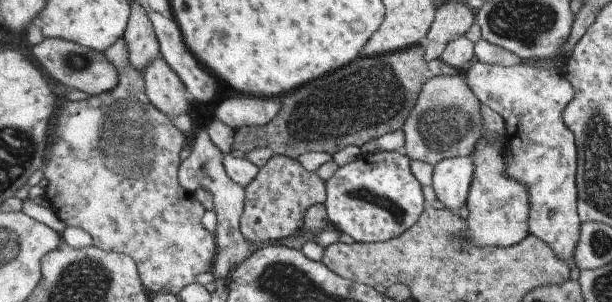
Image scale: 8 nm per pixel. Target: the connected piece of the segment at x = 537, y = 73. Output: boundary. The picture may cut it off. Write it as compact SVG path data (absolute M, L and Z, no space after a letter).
M522 61L512 67L475 62L463 73L476 99L496 111L506 124L505 172L529 187L529 233L546 243L568 269L575 267L573 251L579 241L581 224L576 203L576 146L562 117L563 109L573 98L571 83L560 68L541 68Z

